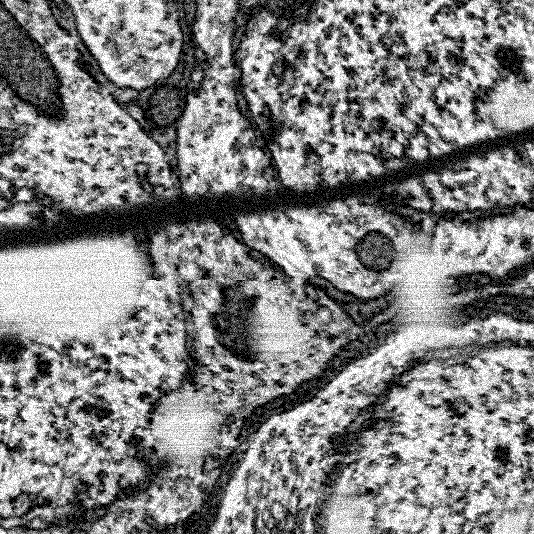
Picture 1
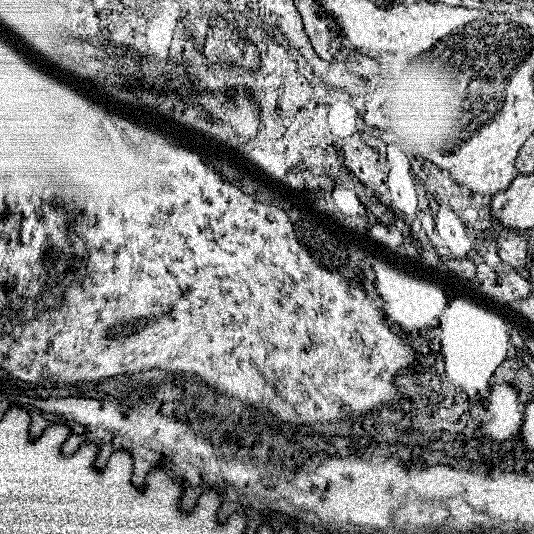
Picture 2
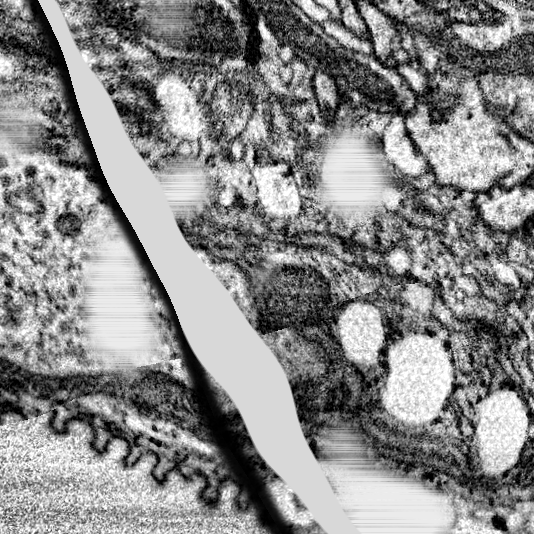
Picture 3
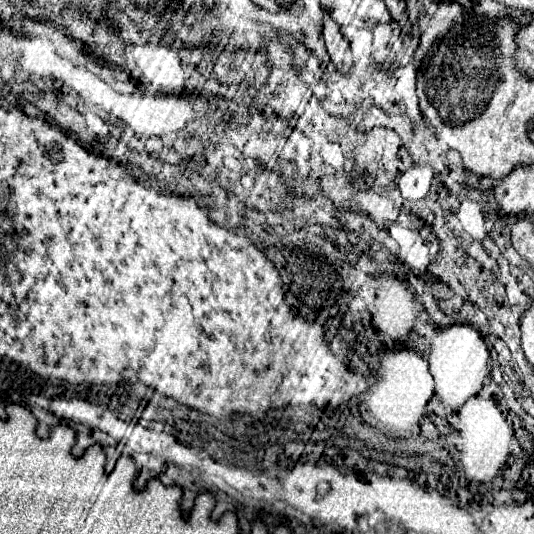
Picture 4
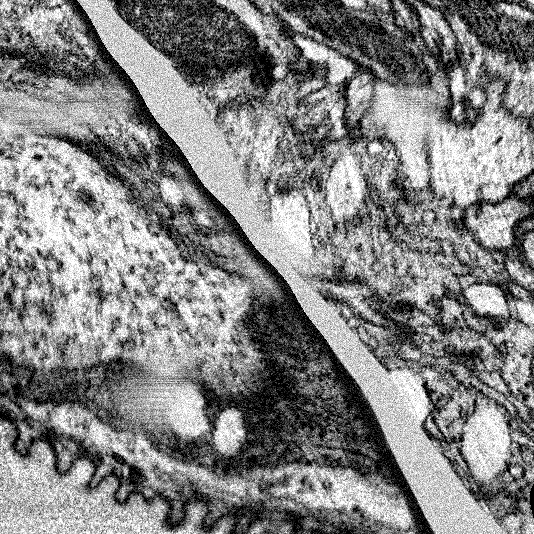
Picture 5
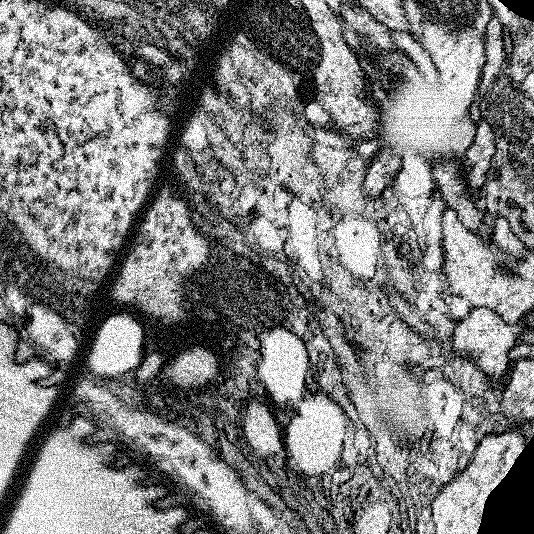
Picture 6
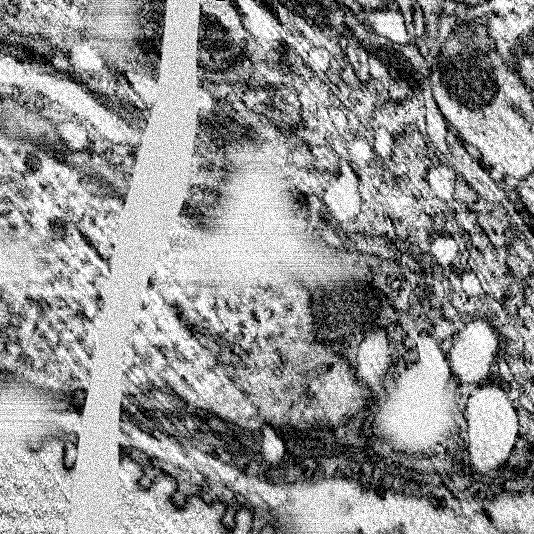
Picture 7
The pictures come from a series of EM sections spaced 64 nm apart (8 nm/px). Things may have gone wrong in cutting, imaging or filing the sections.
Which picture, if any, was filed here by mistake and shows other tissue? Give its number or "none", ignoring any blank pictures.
1

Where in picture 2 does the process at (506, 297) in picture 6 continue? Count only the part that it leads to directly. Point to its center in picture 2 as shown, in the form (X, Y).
(467, 75)

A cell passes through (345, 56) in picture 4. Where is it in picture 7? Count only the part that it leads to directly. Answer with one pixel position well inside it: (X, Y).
(358, 56)

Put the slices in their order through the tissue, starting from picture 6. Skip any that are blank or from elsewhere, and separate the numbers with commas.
6, 5, 3, 7, 4, 2

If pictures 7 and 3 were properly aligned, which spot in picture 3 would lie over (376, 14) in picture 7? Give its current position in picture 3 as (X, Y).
(342, 32)

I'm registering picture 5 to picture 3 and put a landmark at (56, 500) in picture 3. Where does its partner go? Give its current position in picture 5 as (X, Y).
(21, 524)

